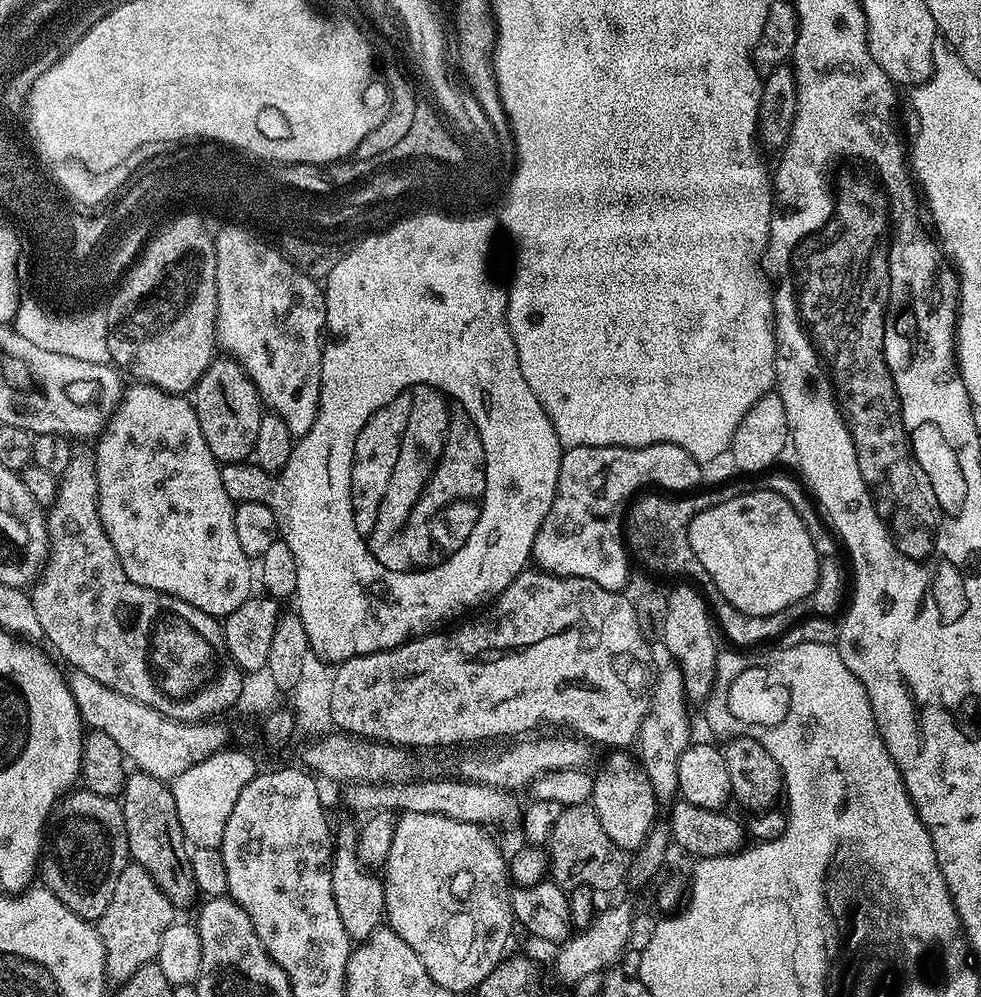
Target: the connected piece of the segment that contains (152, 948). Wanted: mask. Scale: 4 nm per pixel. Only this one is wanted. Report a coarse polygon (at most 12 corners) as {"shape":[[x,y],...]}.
{"shape":[[129,862],[98,921],[107,979],[153,963],[177,919]]}

